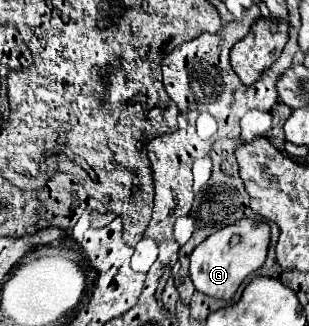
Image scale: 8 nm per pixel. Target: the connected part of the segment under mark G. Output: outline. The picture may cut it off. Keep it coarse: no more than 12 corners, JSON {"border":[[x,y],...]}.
{"border":[[239,220],[189,256],[197,292],[229,300],[265,262],[269,226]]}

